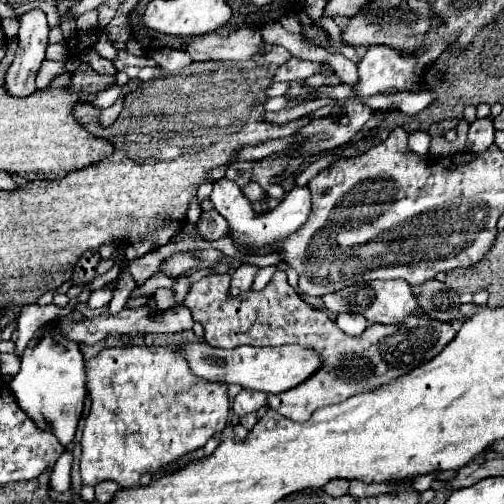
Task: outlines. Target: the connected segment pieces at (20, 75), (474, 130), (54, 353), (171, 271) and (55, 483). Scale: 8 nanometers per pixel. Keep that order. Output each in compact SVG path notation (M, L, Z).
M29 10L19 16L19 48L5 78L13 96L27 96L35 90L35 76L45 60L47 34L49 26L43 10Z
M489 116L477 118L469 128L469 138L467 138L465 150L471 154L481 154L483 150L487 150L493 144L493 134L495 134L493 120Z
M41 330L21 356L21 370L17 376L11 378L9 386L17 398L17 404L35 424L43 430L51 430L57 440L67 446L75 438L75 430L83 412L87 388L87 370L85 358L79 350L77 342L63 338L59 330Z
M187 252L187 254L175 254L173 258L169 258L169 262L165 266L165 272L169 276L179 276L179 274L189 272L191 268L195 268L195 258Z
M65 450L61 454L61 458L55 462L53 474L51 474L51 488L55 492L69 490L69 484L71 484L71 464L73 464L73 454L69 450Z

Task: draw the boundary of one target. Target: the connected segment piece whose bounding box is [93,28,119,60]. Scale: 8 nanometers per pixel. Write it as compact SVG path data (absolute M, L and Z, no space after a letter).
M105 28L99 29L97 32L97 42L93 46L100 56L108 60L113 60L117 57L119 50L115 48L108 36Z

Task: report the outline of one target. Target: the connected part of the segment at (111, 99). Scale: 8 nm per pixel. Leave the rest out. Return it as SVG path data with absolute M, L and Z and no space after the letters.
M115 84L115 86L111 86L109 90L105 90L105 92L101 92L101 94L97 94L95 98L91 98L91 102L95 104L95 106L99 106L99 108L109 108L109 106L113 106L117 100L119 100L119 96L123 92L123 86L119 86L119 84Z

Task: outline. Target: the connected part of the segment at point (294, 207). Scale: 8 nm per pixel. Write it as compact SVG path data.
M221 178L213 184L211 202L215 204L215 210L223 218L229 218L229 228L231 228L229 238L233 240L233 244L239 250L245 250L245 258L257 256L261 250L271 252L271 246L277 246L277 242L281 242L283 238L289 238L295 230L299 230L299 226L303 226L303 222L307 222L307 218L311 214L311 190L309 190L309 186L295 186L275 210L255 214L251 200L243 196L239 186L227 178Z

